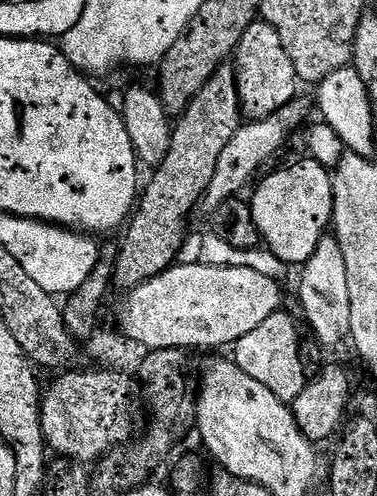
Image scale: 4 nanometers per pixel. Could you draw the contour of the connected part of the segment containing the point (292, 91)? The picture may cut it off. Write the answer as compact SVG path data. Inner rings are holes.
M254 21L252 27L244 31L244 39L240 39L234 51L232 64L238 75L242 115L247 122L268 119L280 111L280 107L299 96L300 82L296 67L292 67L292 59L288 59L288 51L284 51L284 43L280 43L280 31L266 21Z

